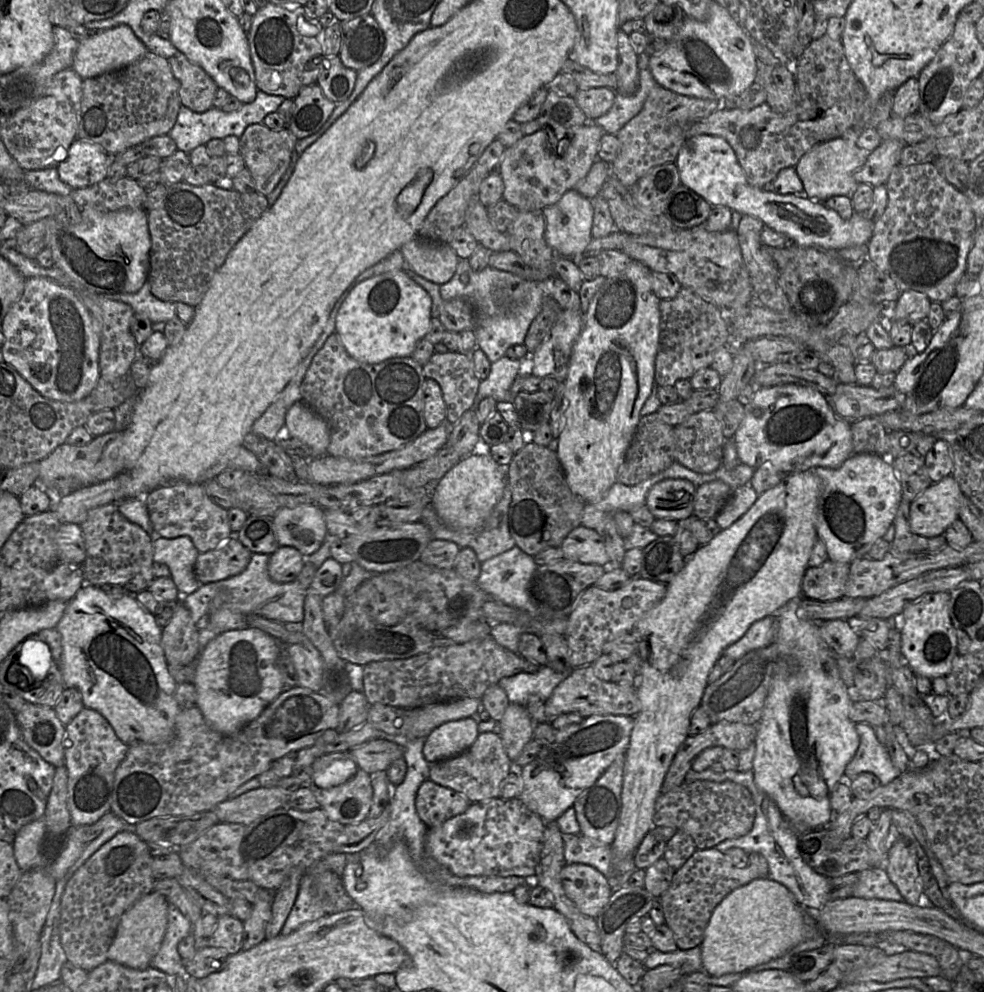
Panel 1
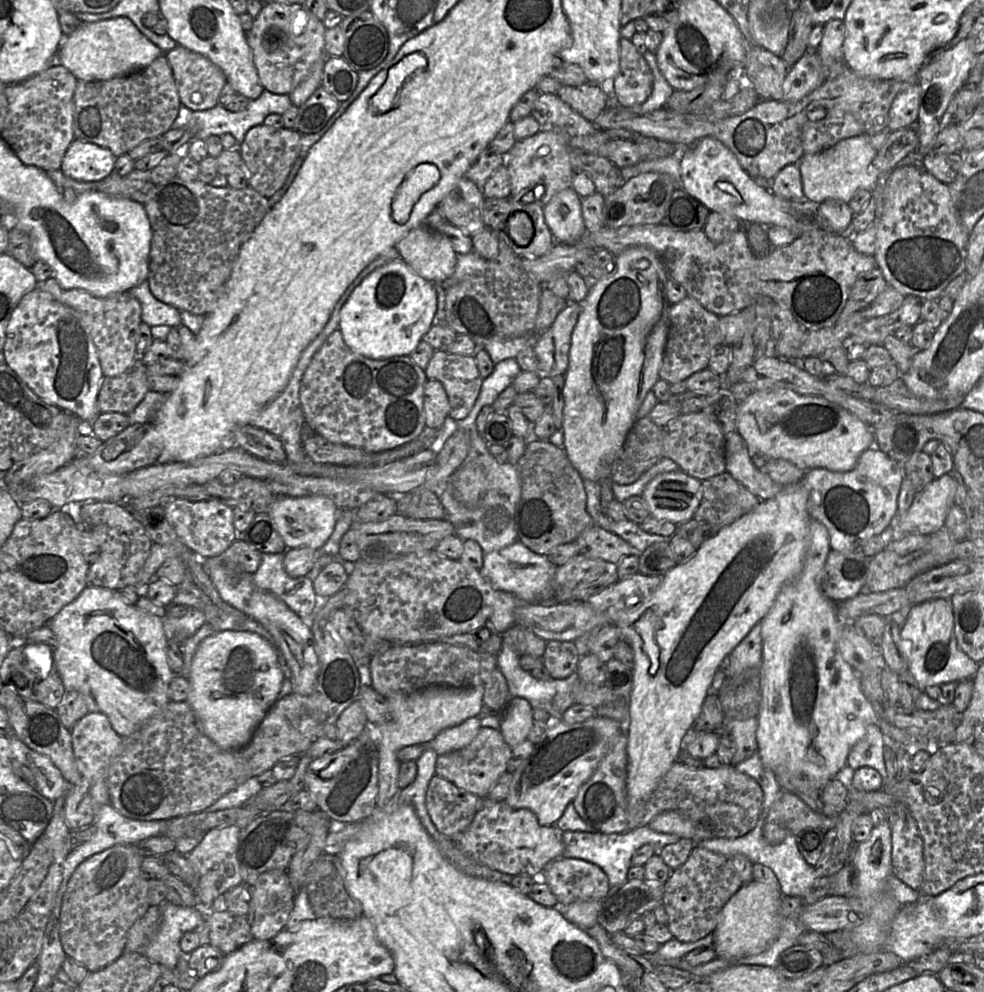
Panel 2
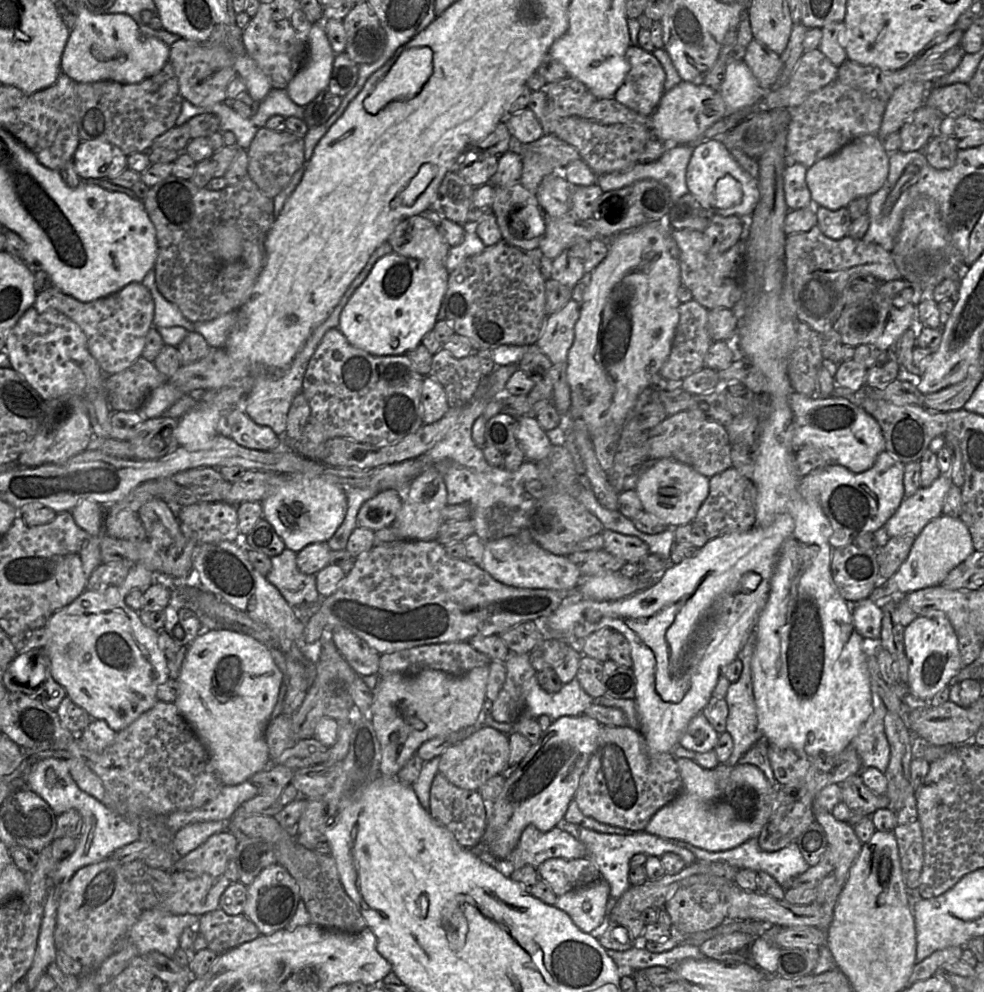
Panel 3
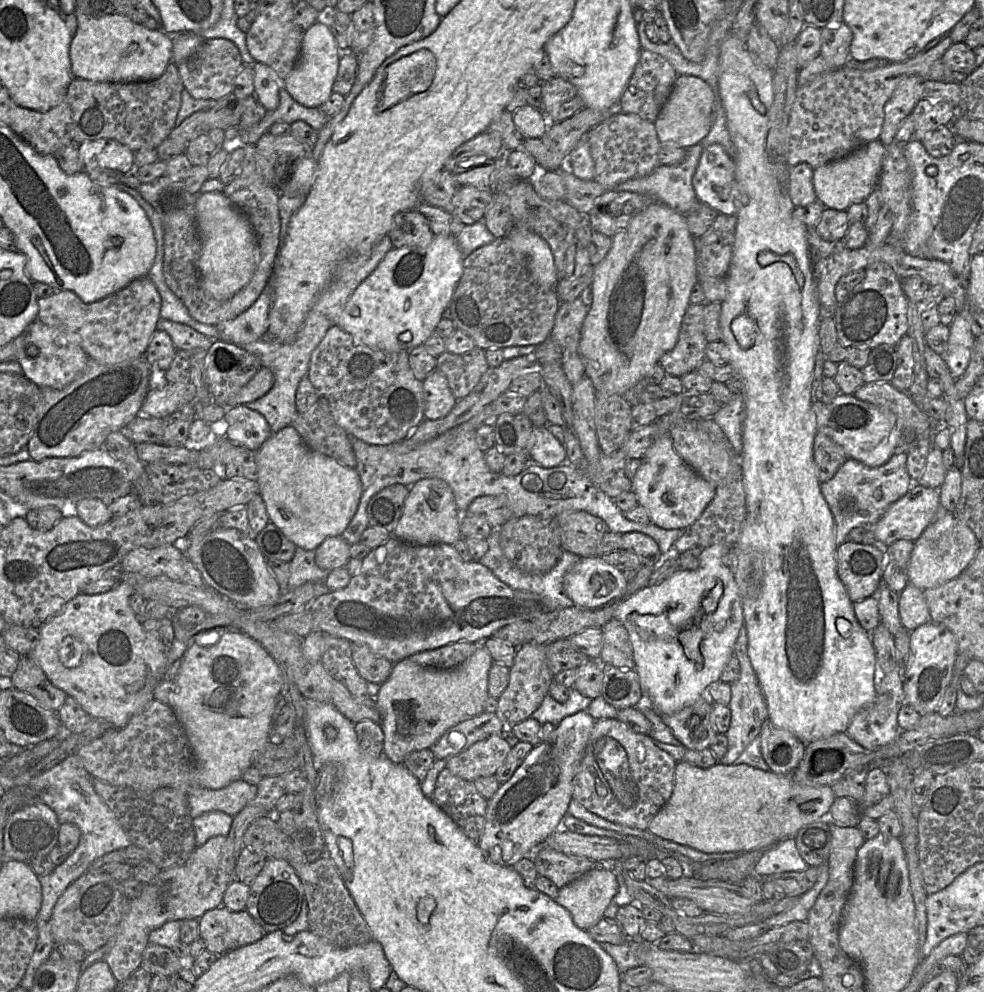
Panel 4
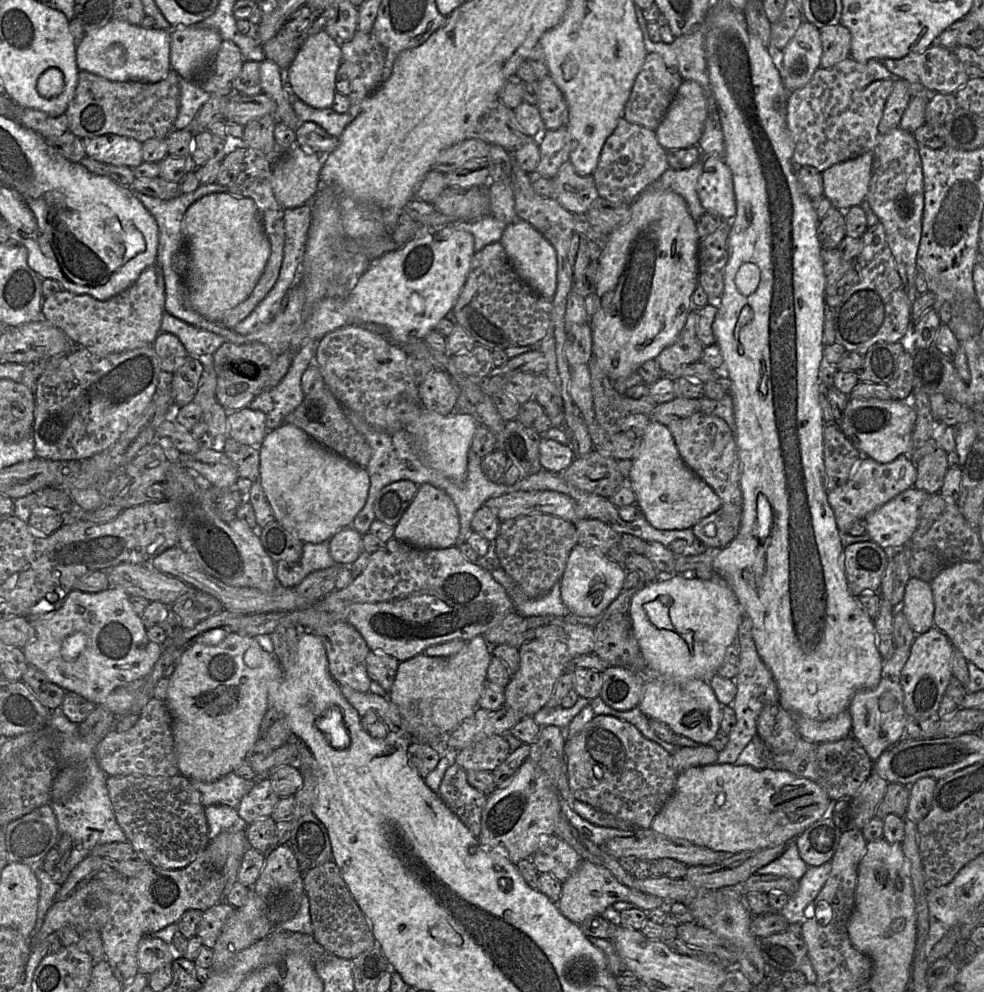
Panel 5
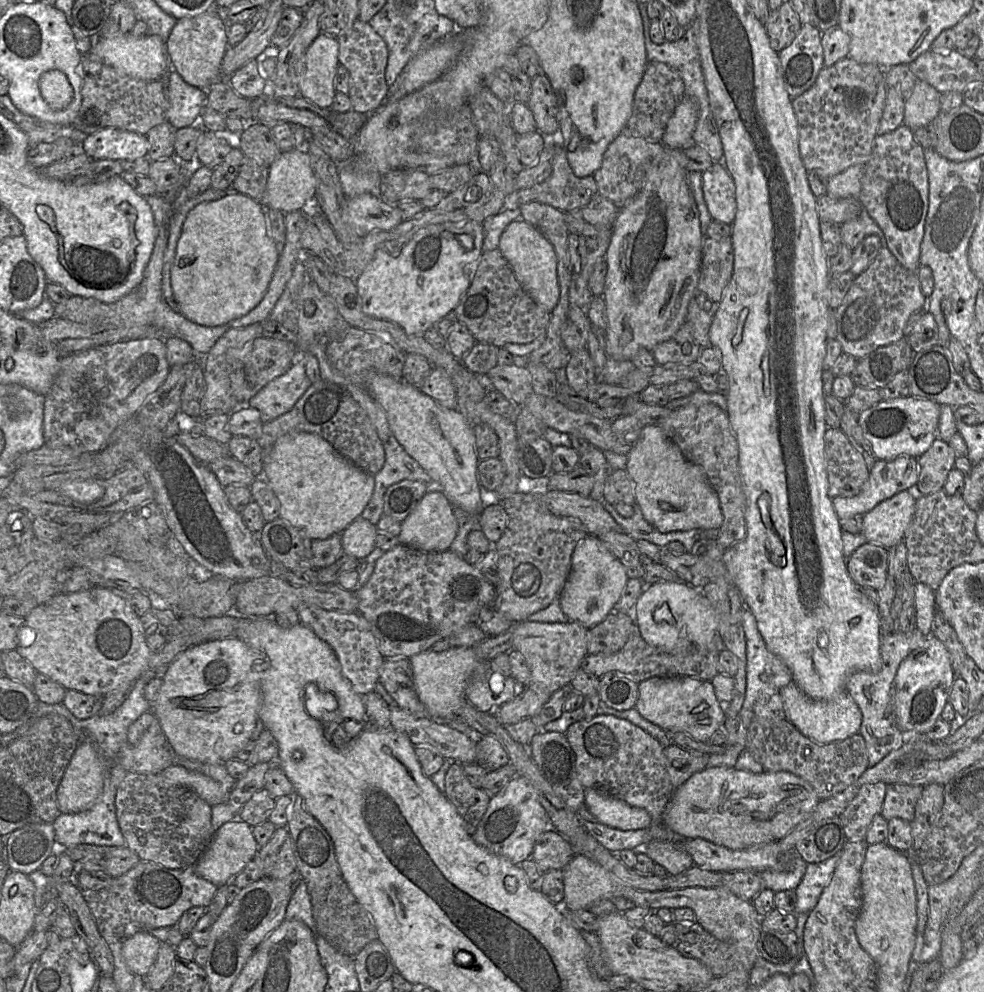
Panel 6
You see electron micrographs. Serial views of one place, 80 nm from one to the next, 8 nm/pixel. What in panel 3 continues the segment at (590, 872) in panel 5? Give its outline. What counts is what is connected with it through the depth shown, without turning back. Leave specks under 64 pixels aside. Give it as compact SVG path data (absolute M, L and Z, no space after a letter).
M600 878L557 897L554 906L564 911L581 931L595 933L606 924L609 897L610 886Z

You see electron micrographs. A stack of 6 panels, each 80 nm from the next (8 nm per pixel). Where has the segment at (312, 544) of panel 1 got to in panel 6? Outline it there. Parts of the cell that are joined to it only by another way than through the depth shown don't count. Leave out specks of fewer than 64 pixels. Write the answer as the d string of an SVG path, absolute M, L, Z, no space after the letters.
M302 431L290 432L277 439L271 450L264 456L262 476L280 502L279 517L287 520L310 540L326 539L333 534L341 533L360 517L374 487L371 474L343 457L319 435Z

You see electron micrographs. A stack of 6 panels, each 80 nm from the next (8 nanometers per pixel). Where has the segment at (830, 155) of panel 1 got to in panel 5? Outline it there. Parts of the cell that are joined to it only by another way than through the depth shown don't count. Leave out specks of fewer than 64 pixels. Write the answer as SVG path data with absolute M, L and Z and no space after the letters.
M868 151L824 170L821 173L823 196L839 210L860 206L869 190L873 162L874 152Z

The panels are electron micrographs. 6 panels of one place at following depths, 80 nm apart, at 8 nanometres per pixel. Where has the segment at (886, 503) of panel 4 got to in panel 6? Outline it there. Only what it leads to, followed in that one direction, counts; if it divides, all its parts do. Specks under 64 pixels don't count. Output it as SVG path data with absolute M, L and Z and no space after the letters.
M901 455L890 461L877 459L861 492L853 497L833 498L833 507L841 521L858 514L864 515L878 503L910 489L916 484L918 476L918 462L913 456Z

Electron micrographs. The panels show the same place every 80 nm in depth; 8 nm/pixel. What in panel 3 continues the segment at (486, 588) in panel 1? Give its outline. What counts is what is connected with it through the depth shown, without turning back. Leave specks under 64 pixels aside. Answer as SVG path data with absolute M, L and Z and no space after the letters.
M517 536L485 542L479 566L498 582L516 588L569 590L576 587L581 579L578 565L568 556L548 552L536 542L523 543Z

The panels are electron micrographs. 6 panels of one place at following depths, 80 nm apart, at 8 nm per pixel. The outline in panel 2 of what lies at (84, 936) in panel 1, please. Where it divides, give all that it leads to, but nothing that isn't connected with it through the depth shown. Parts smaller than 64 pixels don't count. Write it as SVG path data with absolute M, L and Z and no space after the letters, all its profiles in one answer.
M117 844L85 860L76 868L69 880L61 905L60 941L66 956L73 958L89 972L106 967L125 952L129 929L150 906L148 879L141 870L143 858L138 852L137 845Z

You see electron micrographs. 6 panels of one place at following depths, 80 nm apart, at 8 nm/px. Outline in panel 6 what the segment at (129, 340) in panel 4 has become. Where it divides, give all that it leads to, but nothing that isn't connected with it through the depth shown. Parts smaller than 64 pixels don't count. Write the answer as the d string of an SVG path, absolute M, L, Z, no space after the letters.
M157 227L154 249L144 270L143 279L139 286L130 294L114 303L103 303L91 297L71 296L68 300L54 305L54 318L69 320L89 326L94 331L99 331L98 345L112 344L143 337L149 329L152 329L154 312L162 299L162 271L167 242L167 228Z

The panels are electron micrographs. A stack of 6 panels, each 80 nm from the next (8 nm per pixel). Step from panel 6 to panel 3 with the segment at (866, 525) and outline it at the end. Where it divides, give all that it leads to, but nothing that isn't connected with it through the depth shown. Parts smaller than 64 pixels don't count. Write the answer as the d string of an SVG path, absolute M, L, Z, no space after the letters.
M940 475L930 486L920 487L912 496L904 497L883 526L889 537L916 537L932 519L943 514L944 497L951 485L948 477Z

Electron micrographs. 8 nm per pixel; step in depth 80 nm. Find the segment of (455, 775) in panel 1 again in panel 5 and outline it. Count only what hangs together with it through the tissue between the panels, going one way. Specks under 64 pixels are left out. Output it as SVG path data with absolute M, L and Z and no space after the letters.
M499 735L490 736L456 753L454 763L465 771L492 772L511 752L509 743Z

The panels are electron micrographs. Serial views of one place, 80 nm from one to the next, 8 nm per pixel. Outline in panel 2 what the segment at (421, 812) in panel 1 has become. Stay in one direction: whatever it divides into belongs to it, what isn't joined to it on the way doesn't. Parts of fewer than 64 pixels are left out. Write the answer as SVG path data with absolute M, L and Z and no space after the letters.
M434 775L426 791L426 808L436 829L452 838L468 828L483 799Z

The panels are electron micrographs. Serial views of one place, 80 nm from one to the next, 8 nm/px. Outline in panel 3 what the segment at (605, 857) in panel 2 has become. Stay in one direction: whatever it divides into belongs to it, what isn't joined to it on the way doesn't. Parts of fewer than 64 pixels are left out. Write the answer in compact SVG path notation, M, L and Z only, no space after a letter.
M563 819L557 826L585 845L585 858L589 859L597 866L601 878L610 886L609 900L613 899L616 901L629 888L629 861L636 854L645 854L647 857L655 856L660 858L665 853L672 852L678 854L683 859L686 866L696 862L695 856L689 850L678 846L674 841L649 834L645 830L635 831L630 835L605 834L584 828L578 824L569 823Z

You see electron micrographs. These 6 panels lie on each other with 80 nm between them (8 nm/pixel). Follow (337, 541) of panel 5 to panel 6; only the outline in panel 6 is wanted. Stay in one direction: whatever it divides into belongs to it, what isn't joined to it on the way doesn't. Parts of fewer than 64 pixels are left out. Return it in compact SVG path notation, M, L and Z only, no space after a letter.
M358 517L341 532L343 554L358 560L369 555L375 548L376 525Z

